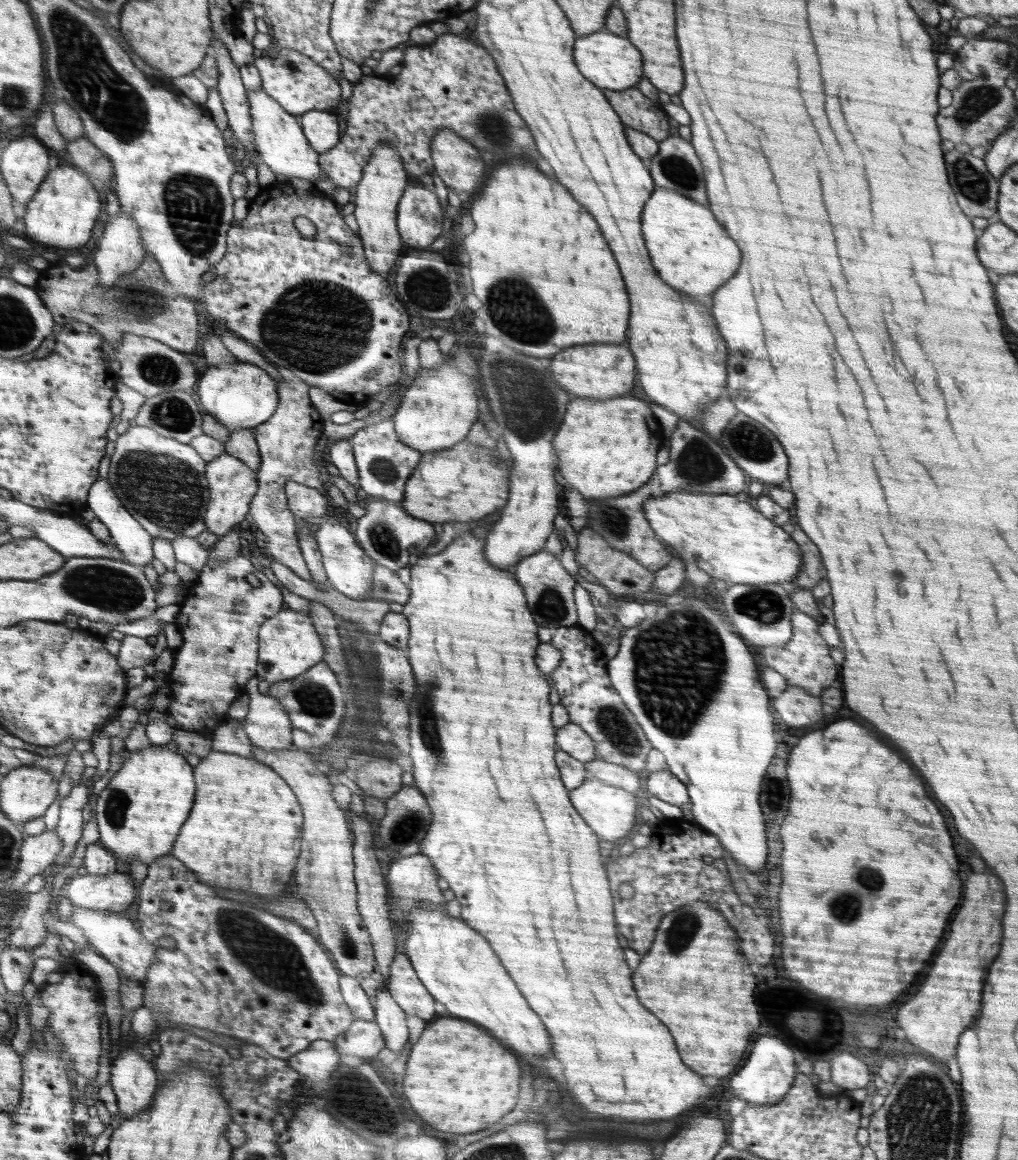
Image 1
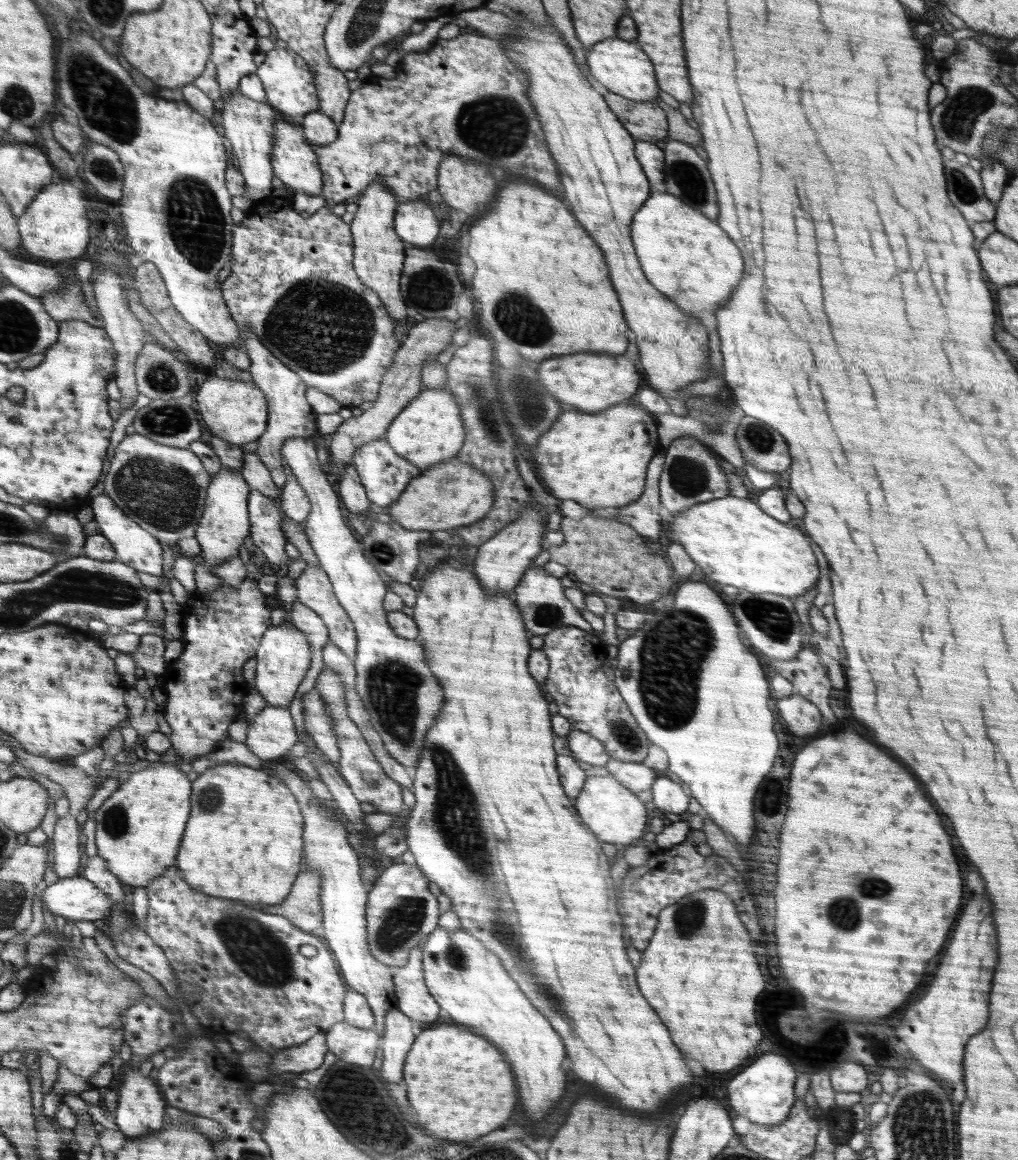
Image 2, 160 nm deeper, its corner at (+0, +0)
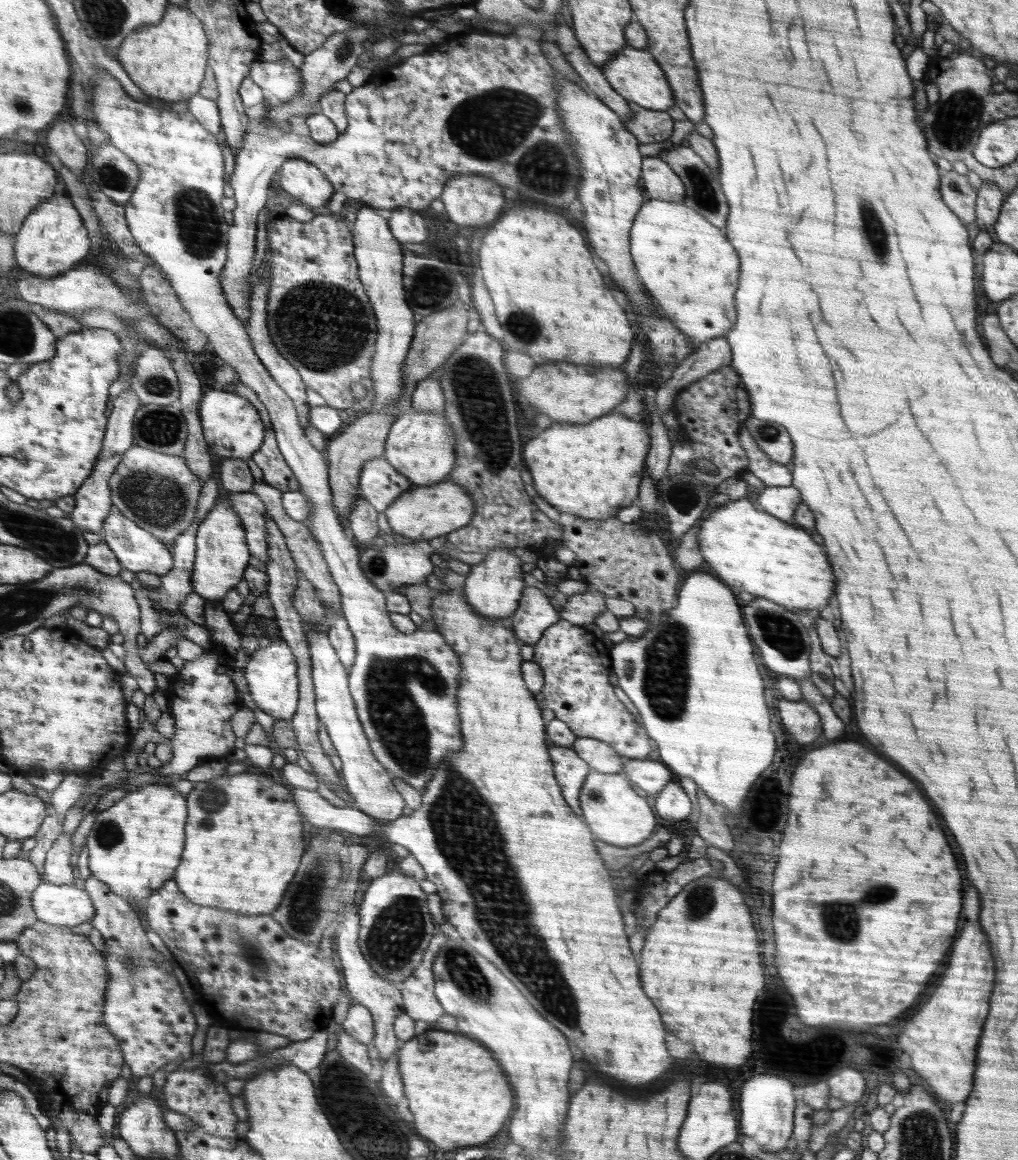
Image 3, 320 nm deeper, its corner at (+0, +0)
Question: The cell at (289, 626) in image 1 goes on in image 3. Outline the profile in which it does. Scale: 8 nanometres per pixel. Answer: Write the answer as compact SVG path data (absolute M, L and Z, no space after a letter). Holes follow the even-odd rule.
M279 636L272 641L264 641L248 659L244 673L252 700L260 710L266 712L268 716L284 720L295 716L299 704L298 662L284 639Z

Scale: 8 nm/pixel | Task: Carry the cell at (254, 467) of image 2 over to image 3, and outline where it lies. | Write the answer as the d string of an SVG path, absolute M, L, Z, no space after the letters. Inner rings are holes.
M265 480L262 483L253 484L253 496L260 498L266 506L266 510L270 513L272 520L277 524L280 532L284 535L288 550L291 552L291 557L294 559L295 565L303 578L306 578L310 583L314 584L315 590L318 592L318 597L322 600L322 605L327 606L329 610L337 610L341 612L341 594L336 582L332 580L328 563L322 556L319 544L316 542L312 532L304 522L294 520L287 515L284 505L282 504L282 491L278 488L270 486Z

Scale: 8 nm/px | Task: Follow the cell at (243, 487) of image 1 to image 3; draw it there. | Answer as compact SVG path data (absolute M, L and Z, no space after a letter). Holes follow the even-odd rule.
M229 492L215 502L210 512L206 512L198 524L195 543L197 551L193 574L191 576L193 593L205 600L206 605L220 606L226 593L231 588L236 588L243 576L243 572L248 566L250 553L246 541L246 529L243 521L238 515L238 511L231 506L230 498L235 496L234 492Z

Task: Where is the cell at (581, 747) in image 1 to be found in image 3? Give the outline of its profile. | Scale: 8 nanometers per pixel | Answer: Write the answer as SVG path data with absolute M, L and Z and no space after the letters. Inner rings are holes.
M577 737L571 748L592 770L604 774L619 773L626 764L626 757L621 757L607 742L597 738Z

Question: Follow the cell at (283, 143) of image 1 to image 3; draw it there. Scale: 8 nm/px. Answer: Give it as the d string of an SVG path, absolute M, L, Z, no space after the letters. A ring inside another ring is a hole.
M304 158L287 160L278 172L279 186L298 203L307 204L312 209L324 208L332 198L335 187L327 175Z

